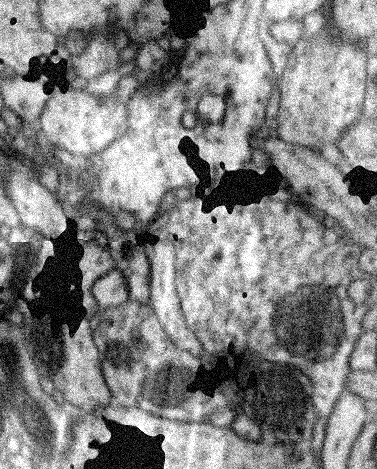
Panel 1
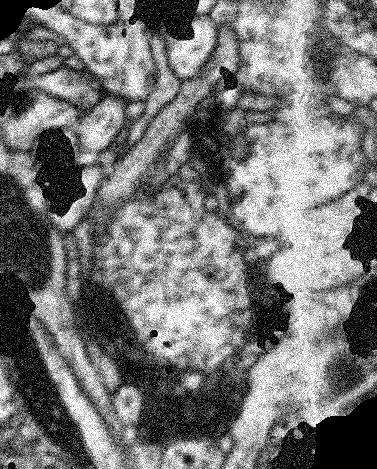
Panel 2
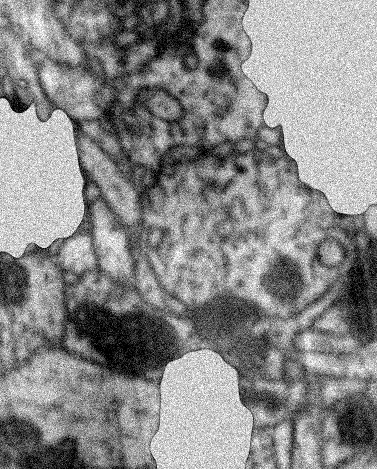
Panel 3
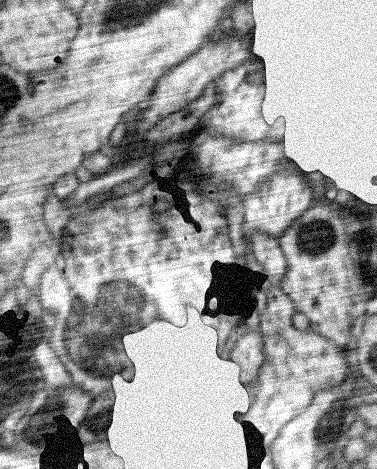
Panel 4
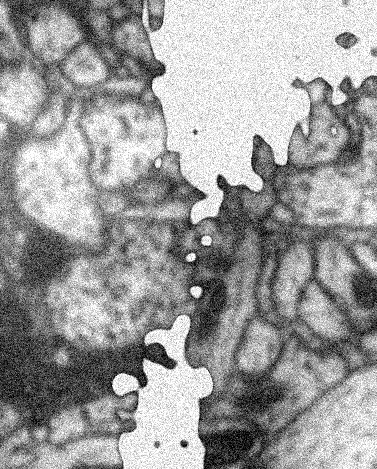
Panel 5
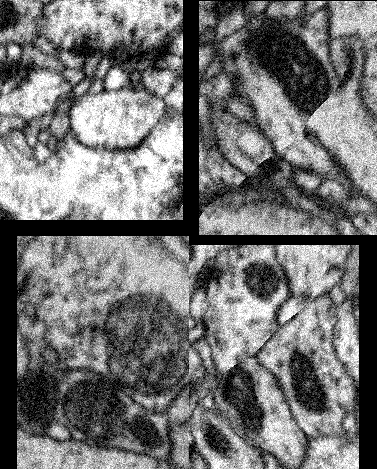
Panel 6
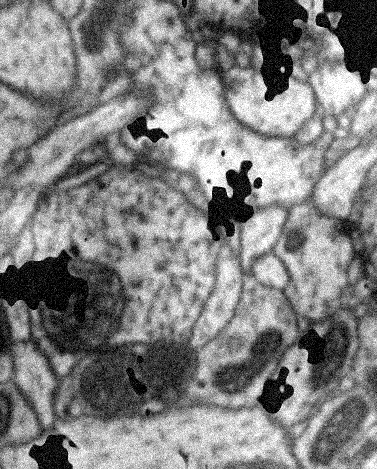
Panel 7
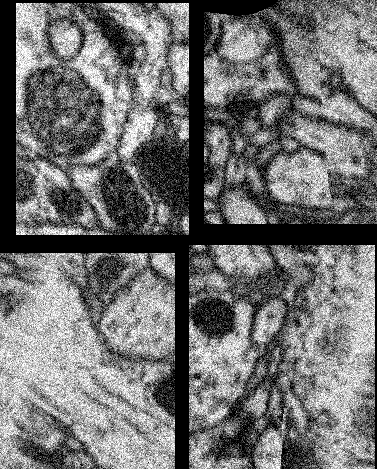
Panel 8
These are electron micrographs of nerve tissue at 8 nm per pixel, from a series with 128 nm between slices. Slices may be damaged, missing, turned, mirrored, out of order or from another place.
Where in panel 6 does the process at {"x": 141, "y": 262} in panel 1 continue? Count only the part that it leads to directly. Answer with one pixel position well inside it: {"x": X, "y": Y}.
{"x": 307, "y": 270}

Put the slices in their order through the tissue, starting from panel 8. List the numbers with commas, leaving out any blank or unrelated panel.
8, 4, 6, 7, 1, 3, 2, 5

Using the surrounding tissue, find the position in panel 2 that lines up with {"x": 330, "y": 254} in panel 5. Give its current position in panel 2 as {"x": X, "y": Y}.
{"x": 84, "y": 97}

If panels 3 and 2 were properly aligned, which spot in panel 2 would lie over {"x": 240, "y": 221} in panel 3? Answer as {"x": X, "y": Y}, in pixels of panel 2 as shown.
{"x": 176, "y": 273}

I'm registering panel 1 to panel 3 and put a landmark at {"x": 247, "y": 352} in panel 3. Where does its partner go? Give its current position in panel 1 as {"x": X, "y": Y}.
{"x": 276, "y": 390}

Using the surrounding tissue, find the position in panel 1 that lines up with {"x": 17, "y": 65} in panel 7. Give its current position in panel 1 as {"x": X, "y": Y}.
{"x": 348, "y": 88}

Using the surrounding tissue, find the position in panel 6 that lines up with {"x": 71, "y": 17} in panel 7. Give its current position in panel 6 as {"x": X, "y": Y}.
{"x": 331, "y": 81}

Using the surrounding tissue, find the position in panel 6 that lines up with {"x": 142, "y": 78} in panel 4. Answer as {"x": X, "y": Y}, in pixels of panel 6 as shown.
{"x": 276, "y": 138}

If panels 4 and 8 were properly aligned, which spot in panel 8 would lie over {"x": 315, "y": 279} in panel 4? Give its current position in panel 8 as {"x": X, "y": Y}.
{"x": 211, "y": 360}

